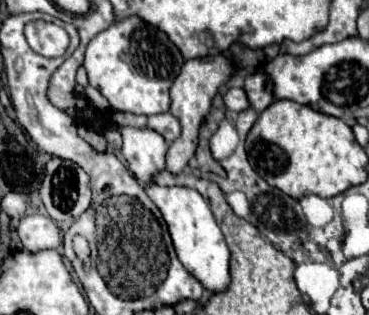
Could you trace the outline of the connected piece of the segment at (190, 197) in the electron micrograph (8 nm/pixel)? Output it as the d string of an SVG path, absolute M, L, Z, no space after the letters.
M145 187L145 193L163 213L177 257L183 263L183 267L191 275L195 275L205 289L213 293L225 291L225 287L229 285L229 249L203 197L189 187Z

